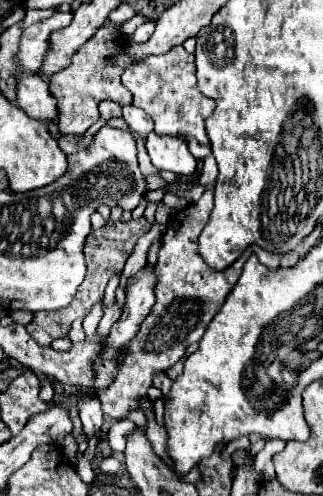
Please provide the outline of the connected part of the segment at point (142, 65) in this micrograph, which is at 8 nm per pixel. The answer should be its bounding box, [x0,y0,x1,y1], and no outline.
[123,47,215,161]

